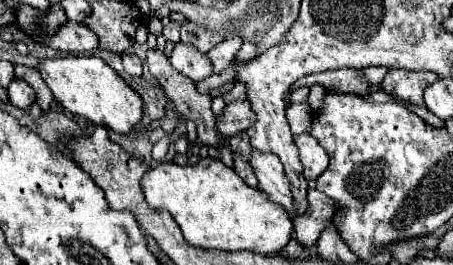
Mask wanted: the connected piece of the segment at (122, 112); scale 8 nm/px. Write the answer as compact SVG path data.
M67 56L45 58L39 64L39 74L53 92L55 100L73 116L85 116L93 124L101 124L115 132L129 132L143 116L141 96L135 94L129 84L97 56Z

